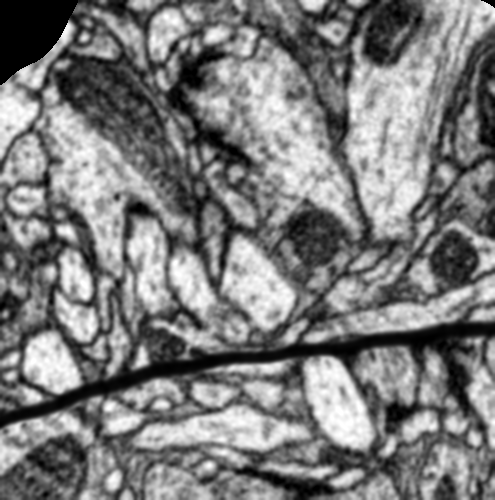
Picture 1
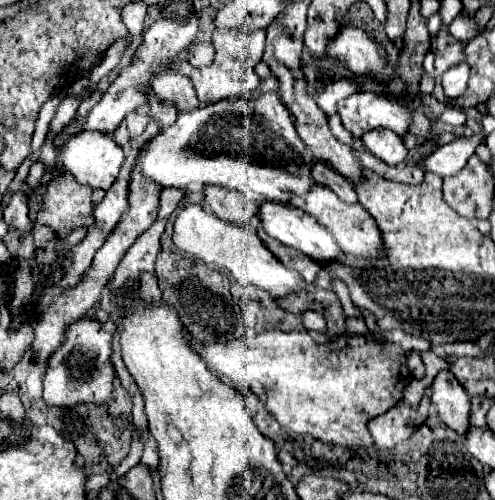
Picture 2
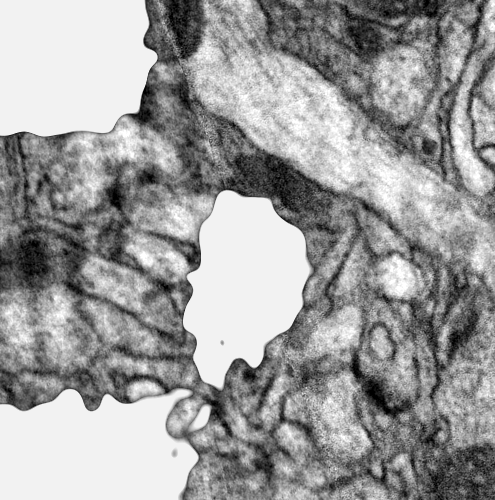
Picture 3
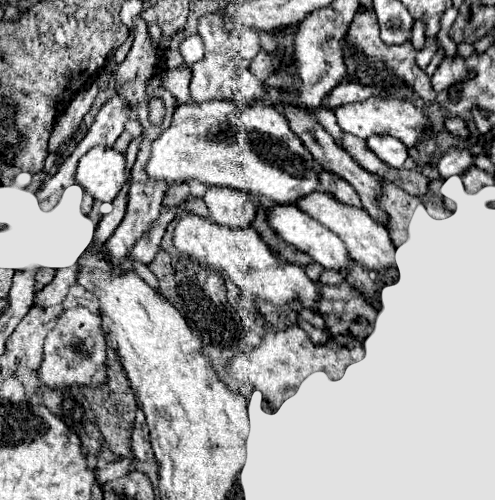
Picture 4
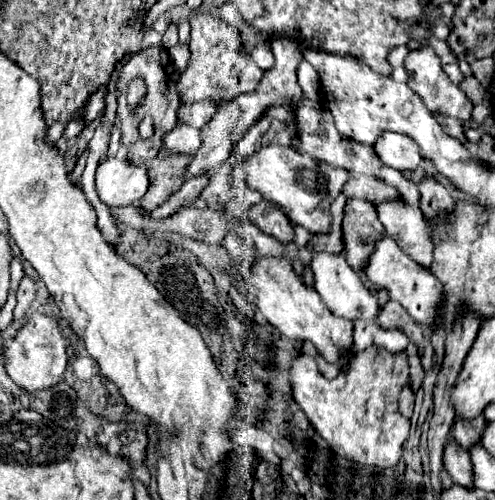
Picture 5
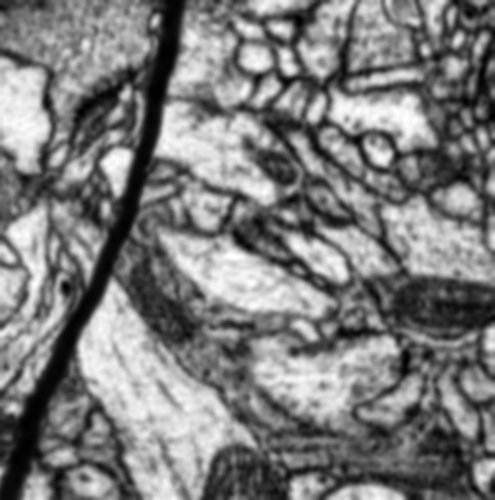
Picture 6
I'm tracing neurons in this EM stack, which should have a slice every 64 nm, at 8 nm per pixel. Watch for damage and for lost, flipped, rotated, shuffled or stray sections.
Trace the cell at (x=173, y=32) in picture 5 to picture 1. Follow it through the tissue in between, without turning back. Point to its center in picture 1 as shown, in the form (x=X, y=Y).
(x=161, y=403)

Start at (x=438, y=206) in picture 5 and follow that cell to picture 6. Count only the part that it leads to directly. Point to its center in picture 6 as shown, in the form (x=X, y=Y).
(x=409, y=166)

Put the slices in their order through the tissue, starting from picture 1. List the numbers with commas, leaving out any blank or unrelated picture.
1, 2, 4, 6, 3, 5

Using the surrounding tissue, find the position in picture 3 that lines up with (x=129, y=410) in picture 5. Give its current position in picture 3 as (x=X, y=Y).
(x=303, y=55)

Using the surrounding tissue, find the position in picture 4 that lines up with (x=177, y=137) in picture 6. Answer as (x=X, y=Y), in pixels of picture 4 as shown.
(x=198, y=141)

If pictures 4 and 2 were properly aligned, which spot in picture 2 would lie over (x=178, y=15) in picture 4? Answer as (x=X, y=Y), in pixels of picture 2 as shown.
(x=183, y=19)

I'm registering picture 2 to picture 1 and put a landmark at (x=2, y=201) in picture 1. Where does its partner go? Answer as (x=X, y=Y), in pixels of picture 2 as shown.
(x=468, y=145)

